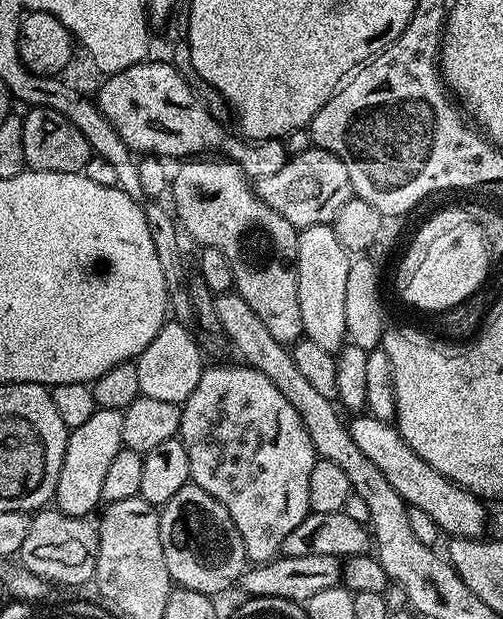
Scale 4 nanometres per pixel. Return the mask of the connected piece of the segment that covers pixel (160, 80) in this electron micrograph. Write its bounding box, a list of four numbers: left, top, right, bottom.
[95,59,290,182]

